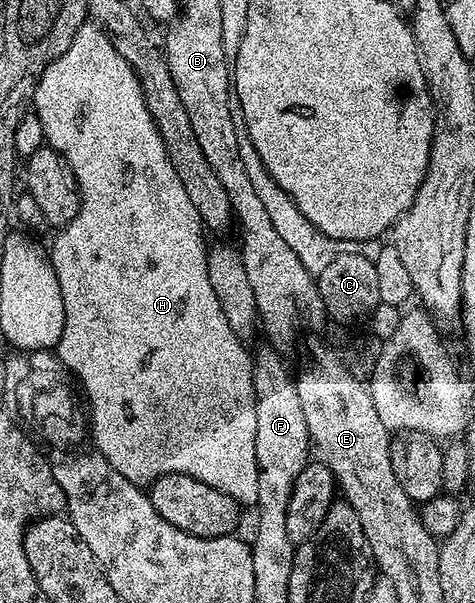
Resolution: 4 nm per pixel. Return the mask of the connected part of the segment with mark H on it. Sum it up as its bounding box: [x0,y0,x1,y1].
[44,22,259,506]

